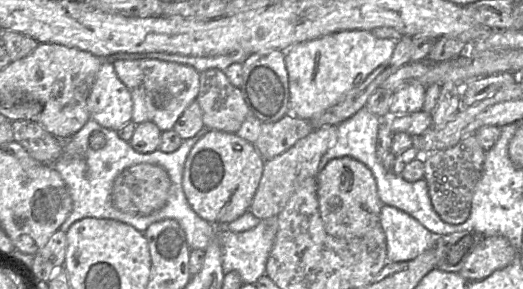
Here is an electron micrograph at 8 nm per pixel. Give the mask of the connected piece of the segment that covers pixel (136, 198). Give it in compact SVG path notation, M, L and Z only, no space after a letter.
M140 163L124 169L115 178L111 199L122 212L149 215L165 206L170 187L169 175L163 167Z

